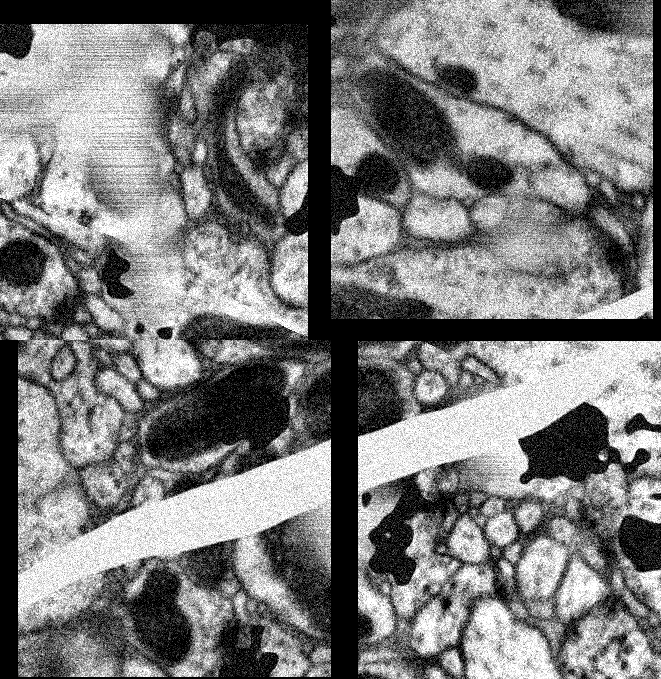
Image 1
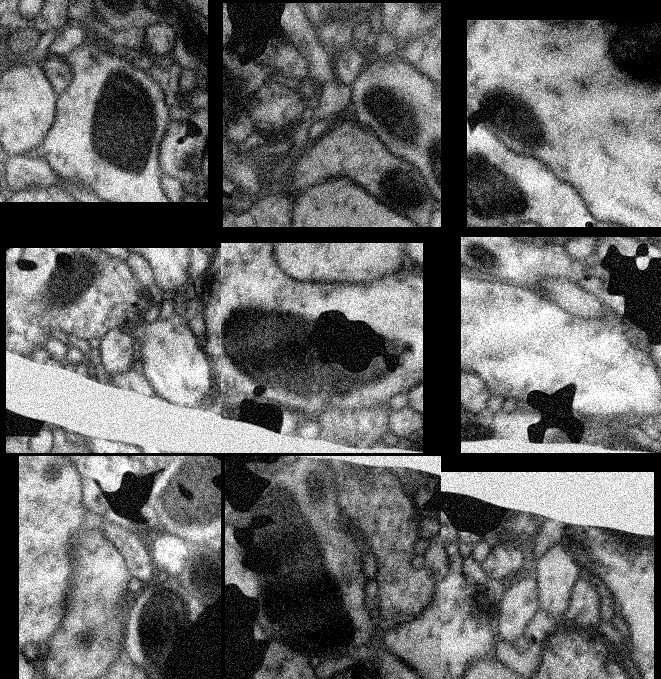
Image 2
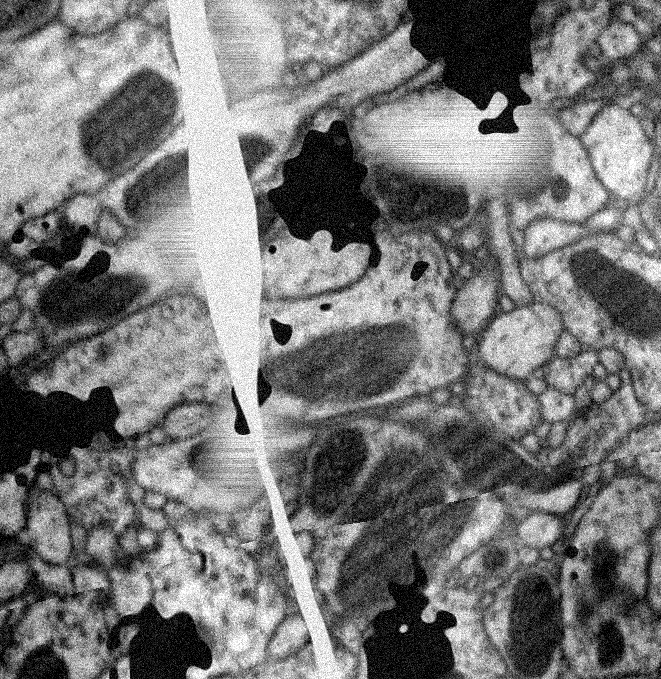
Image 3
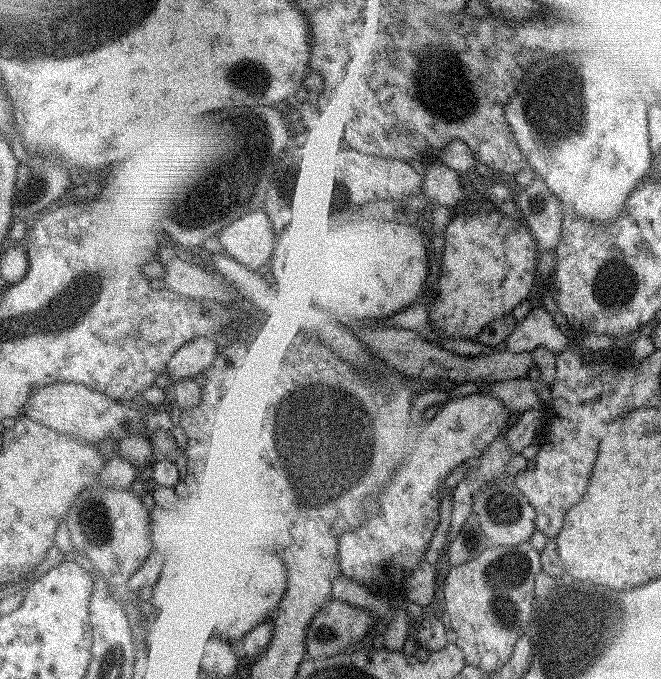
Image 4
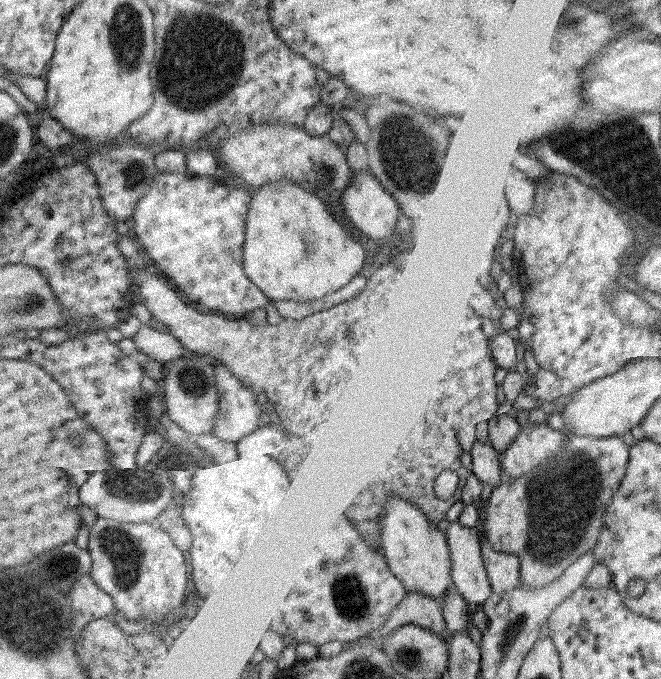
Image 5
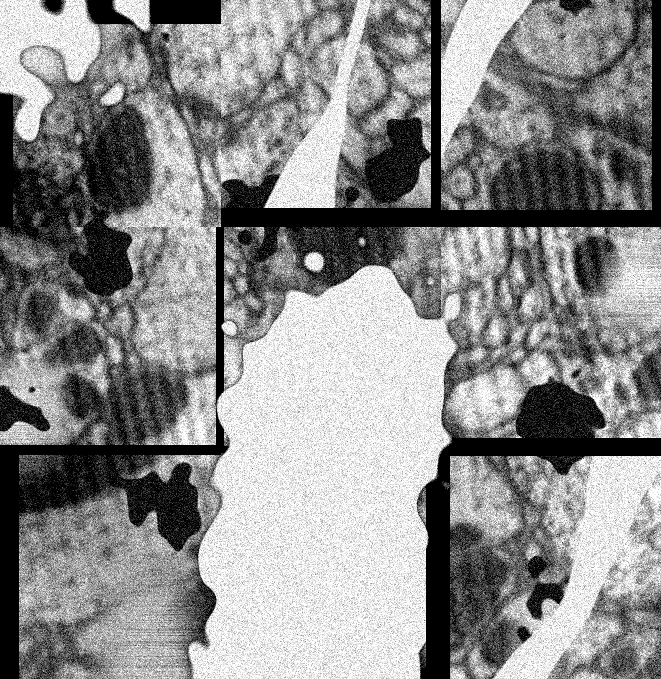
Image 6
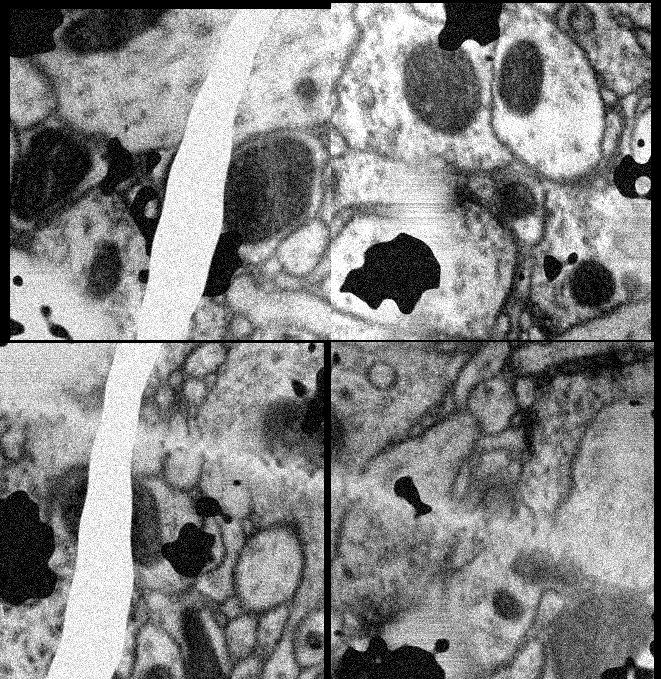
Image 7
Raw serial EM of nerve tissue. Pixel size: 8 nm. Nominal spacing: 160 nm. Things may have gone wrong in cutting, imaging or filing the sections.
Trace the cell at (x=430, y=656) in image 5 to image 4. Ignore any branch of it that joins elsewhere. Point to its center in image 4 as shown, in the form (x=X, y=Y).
(x=339, y=624)

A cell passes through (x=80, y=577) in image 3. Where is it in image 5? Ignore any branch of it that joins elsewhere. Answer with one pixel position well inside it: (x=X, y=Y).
(x=548, y=518)

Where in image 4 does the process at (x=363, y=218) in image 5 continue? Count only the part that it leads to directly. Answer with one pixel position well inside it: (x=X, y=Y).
(x=252, y=241)

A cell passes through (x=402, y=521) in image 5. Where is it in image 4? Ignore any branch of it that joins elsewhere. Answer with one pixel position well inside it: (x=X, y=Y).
(x=245, y=592)

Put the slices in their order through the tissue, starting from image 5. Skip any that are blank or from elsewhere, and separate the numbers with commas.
5, 7, 4, 6, 1, 2, 3

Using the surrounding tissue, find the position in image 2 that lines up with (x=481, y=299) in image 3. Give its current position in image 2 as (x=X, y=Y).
(x=194, y=299)

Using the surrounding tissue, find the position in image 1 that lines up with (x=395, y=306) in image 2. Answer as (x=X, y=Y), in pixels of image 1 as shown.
(x=408, y=277)

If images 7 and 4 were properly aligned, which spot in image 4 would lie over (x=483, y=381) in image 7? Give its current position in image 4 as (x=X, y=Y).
(x=489, y=379)

